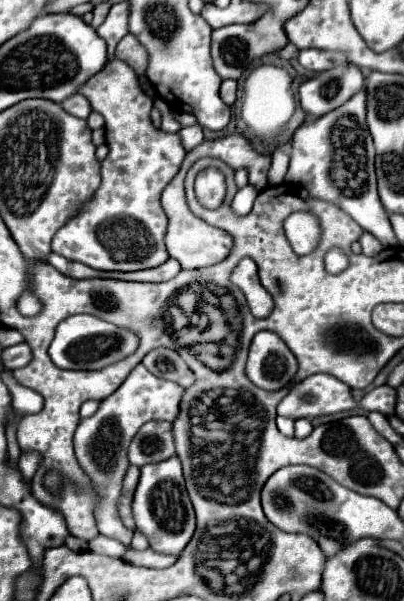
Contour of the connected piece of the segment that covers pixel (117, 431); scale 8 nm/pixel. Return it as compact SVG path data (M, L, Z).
M140 363L132 369L126 381L110 397L106 397L100 403L100 409L92 417L80 421L74 433L74 449L76 449L76 459L80 467L90 477L94 485L94 493L98 495L98 503L94 507L94 519L96 519L96 527L100 535L112 537L124 545L130 545L132 529L124 527L116 509L120 493L122 493L122 479L130 465L128 445L146 421L152 421L152 419L174 421L180 413L182 395L184 395L184 387L152 375Z

